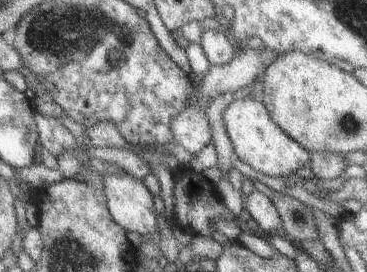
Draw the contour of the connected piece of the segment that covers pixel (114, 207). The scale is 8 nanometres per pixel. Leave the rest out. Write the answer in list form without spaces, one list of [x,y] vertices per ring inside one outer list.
[[[126,173],[101,175],[103,194],[109,216],[125,232],[135,231],[147,239],[156,229],[156,215],[152,196],[142,180]]]

